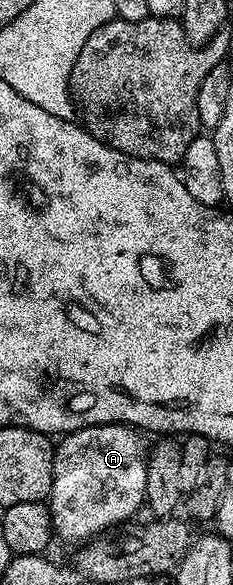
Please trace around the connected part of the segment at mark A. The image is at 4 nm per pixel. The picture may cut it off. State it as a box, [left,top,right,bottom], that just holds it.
[49,425,149,546]

